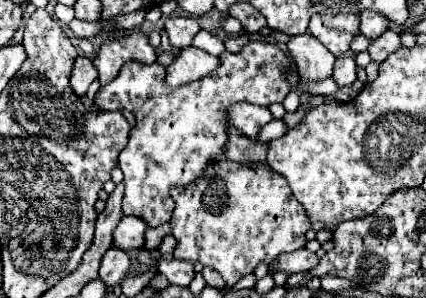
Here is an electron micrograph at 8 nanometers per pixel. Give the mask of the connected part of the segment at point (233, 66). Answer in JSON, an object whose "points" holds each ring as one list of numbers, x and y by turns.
{"points":[[251,40,241,52,231,54,223,52,219,56,219,66,189,84,183,86,169,86,165,84,167,68,159,62,153,64,141,64,137,60,131,60,123,64,119,76,109,82,107,86,101,86,99,92,93,98,93,104,99,110,129,110,135,116,135,126,129,132,129,144,119,154,119,168,125,174,125,196,123,196,123,214,125,216,139,216,149,226,161,226,171,220,175,202,171,198,171,188,185,188,199,180,207,168,207,162,221,160,225,156,227,146,227,130,231,128,227,108,237,102,249,102,249,104,261,104,269,106,273,102,283,102,285,96,291,92,291,84,287,82,287,70,293,68,291,56,287,56,275,42,267,40]]}

